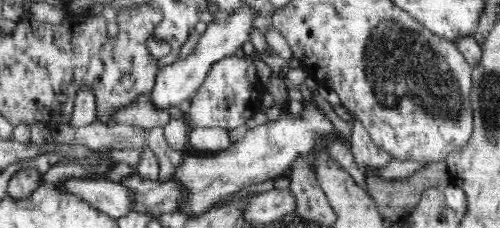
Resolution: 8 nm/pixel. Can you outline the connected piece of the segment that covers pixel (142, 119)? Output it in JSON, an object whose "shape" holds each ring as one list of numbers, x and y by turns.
{"shape":[[141,94,134,102,119,108,111,121,117,124,140,126,141,128,164,127,172,116,169,109,155,107,149,100,149,94]]}

